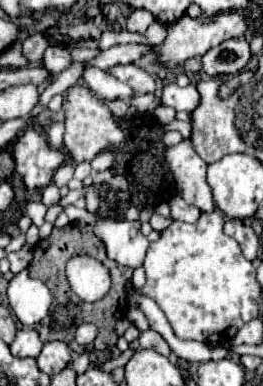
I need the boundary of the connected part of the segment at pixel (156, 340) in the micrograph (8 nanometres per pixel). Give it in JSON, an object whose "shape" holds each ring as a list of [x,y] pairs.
{"shape":[[[153,330],[143,332],[143,334],[139,336],[139,344],[141,344],[141,348],[143,348],[143,350],[151,348],[151,350],[161,352],[163,356],[169,356],[169,354],[171,354],[171,350],[169,350],[167,342],[165,342],[165,340],[163,340],[163,338],[161,338],[157,332],[153,332]]]}

